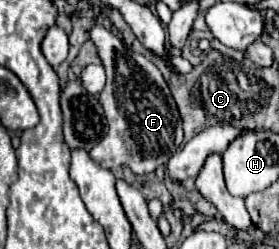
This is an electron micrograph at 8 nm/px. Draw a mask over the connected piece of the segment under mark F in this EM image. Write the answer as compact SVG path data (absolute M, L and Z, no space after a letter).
M94 26L90 30L90 38L96 46L96 52L102 60L102 66L106 70L106 86L100 92L100 104L104 108L104 116L108 120L108 134L104 136L104 140L100 144L96 144L90 150L90 156L96 164L100 164L102 168L120 168L120 166L130 166L130 170L138 176L150 174L154 172L158 166L164 166L170 156L182 146L182 120L178 116L178 108L174 104L174 98L170 94L170 88L164 80L164 76L160 74L160 70L142 54L132 52L124 46L124 42L108 28L104 26Z

